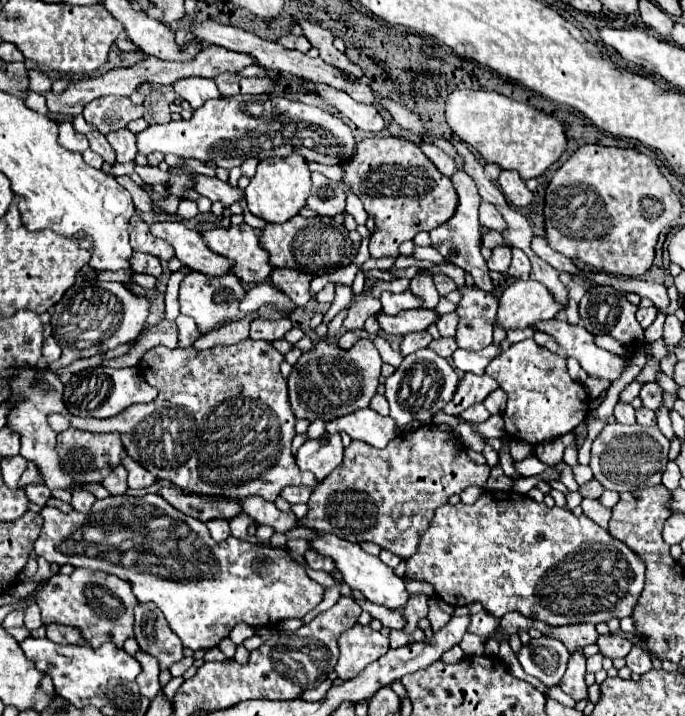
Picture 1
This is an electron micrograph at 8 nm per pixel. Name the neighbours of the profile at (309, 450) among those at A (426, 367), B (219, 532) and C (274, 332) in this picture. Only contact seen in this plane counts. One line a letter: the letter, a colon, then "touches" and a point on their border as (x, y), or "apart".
A: apart
B: apart
C: apart

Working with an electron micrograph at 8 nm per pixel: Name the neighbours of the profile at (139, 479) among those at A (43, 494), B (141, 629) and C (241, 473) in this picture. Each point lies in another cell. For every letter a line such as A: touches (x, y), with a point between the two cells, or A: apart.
A: apart
B: apart
C: touches (141, 465)

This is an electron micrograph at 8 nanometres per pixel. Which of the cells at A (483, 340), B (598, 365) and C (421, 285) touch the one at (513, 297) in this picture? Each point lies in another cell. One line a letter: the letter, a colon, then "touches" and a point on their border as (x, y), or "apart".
A: touches (496, 311)
B: touches (545, 319)
C: apart

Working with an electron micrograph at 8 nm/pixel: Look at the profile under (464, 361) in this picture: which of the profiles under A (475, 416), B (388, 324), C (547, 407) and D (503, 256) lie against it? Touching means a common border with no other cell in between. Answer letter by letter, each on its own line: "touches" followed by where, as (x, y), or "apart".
A: apart
B: apart
C: touches (493, 359)
D: apart

